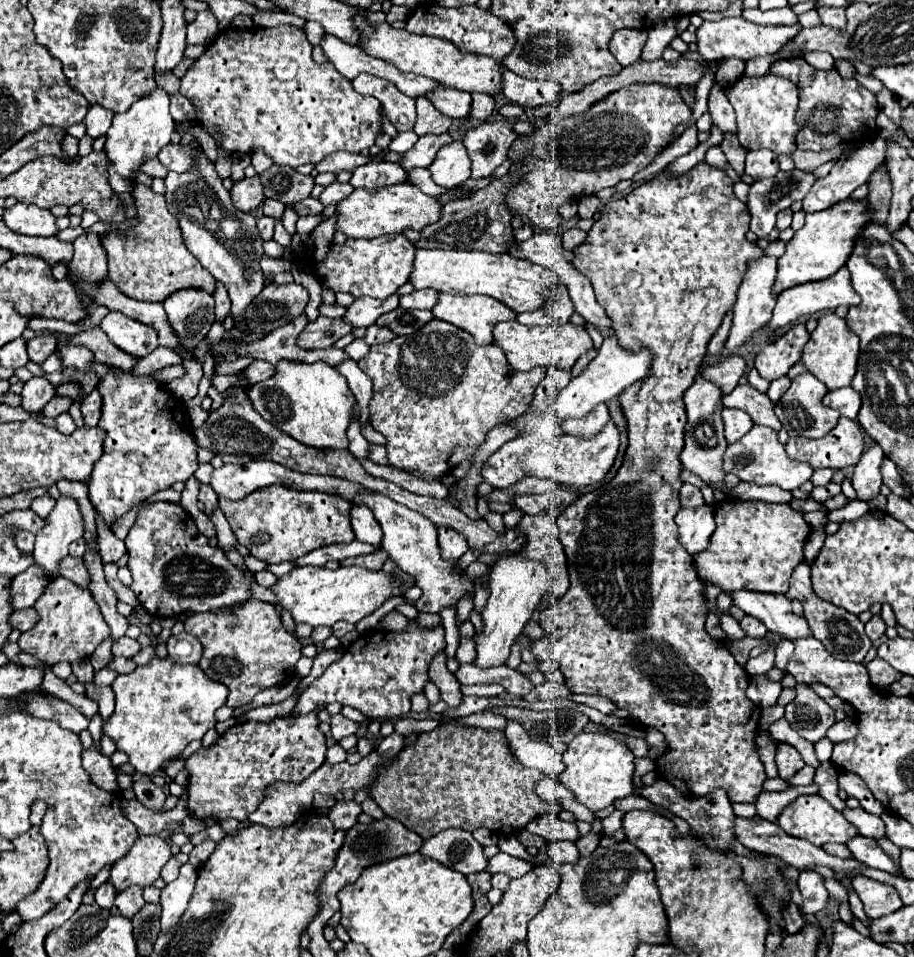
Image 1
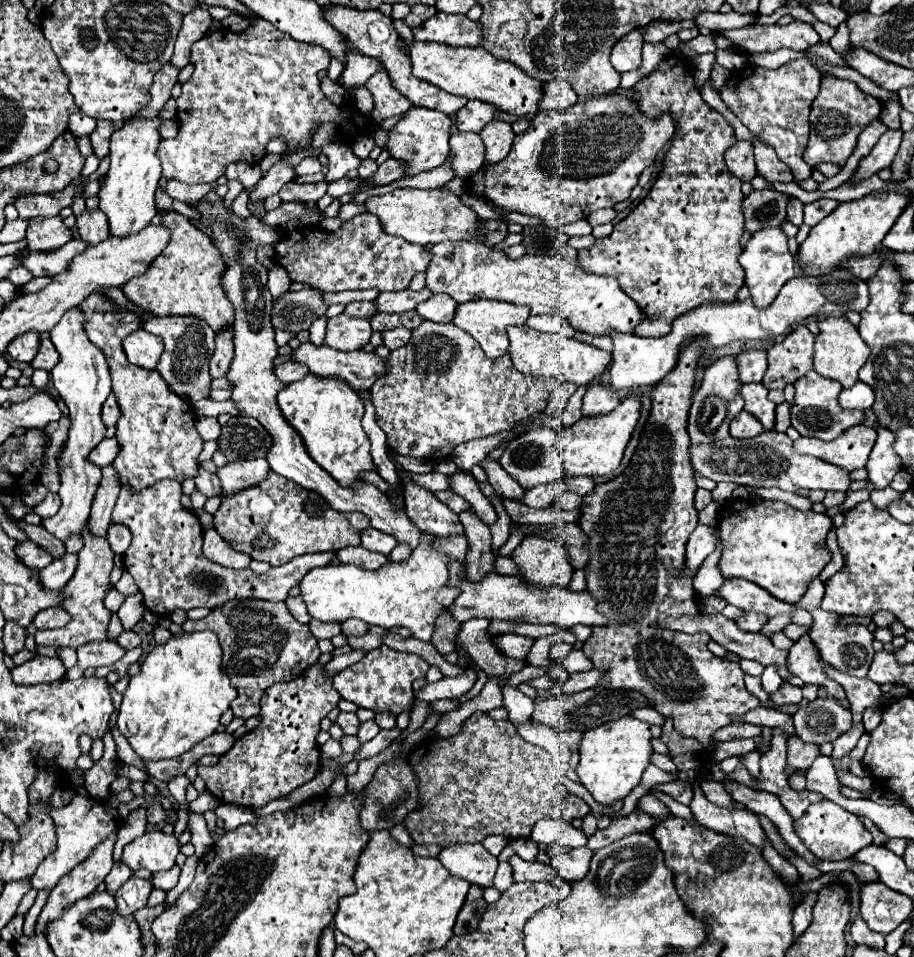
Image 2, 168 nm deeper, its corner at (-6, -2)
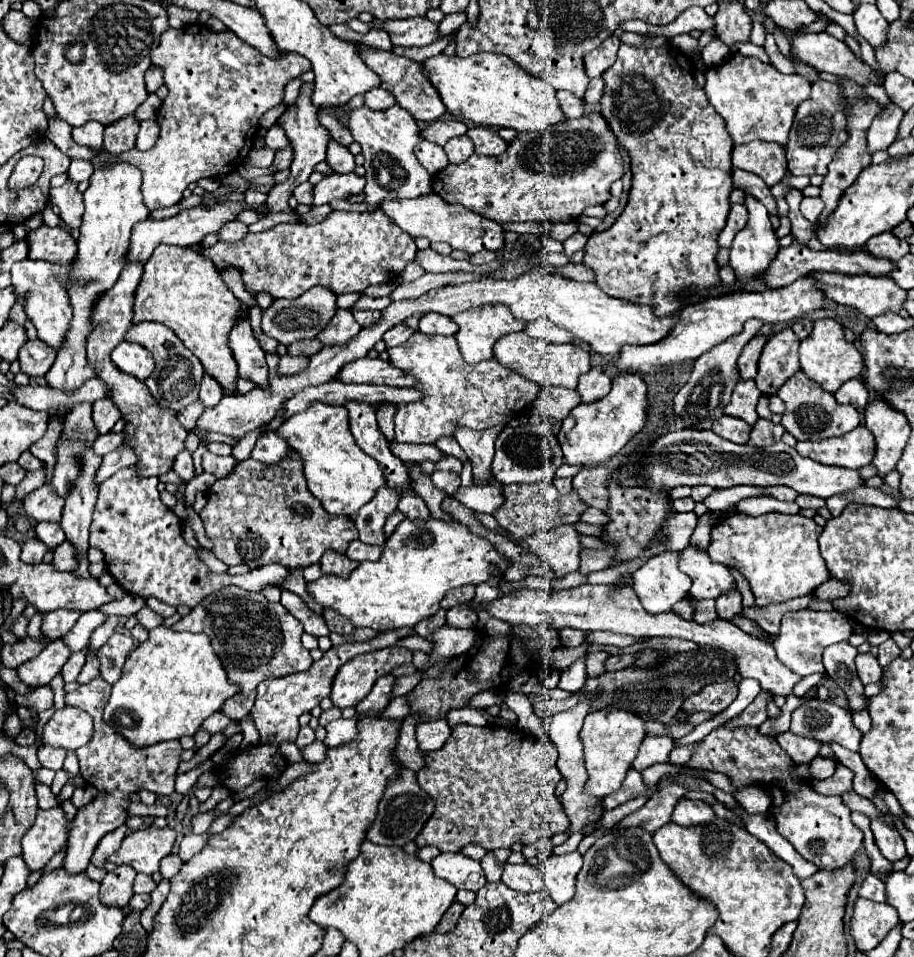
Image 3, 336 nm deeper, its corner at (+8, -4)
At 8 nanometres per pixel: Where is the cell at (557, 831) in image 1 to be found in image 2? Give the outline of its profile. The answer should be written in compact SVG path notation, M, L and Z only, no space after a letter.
M544 819L534 825L534 831L530 835L532 841L536 843L564 843L568 847L584 847L586 845L586 835L582 829L574 829L570 823L556 821L556 819Z

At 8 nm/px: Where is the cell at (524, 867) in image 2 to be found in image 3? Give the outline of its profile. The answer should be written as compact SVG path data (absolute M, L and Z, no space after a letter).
M504 863L502 883L516 889L516 891L522 891L522 893L534 893L534 891L546 889L538 867L532 867L526 863L522 863L522 865Z

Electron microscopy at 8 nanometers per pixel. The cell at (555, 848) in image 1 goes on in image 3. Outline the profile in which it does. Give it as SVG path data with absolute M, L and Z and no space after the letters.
M578 851L568 855L550 855L538 867L542 871L542 877L546 881L552 899L558 905L572 899L576 875L582 869L582 855Z

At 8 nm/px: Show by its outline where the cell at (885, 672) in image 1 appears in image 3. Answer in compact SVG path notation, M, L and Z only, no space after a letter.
M860 653L856 657L856 667L858 667L858 677L864 685L868 683L878 683L882 677L882 669L872 653Z

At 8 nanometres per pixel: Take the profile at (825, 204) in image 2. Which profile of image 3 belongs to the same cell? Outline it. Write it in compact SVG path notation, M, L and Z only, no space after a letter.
M804 197L804 199L802 199L800 211L802 211L802 215L804 215L808 221L816 223L818 217L820 217L820 213L822 213L822 209L824 209L824 203L822 203L820 197Z

